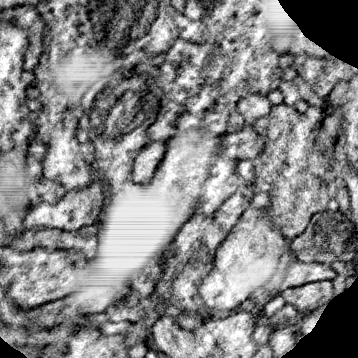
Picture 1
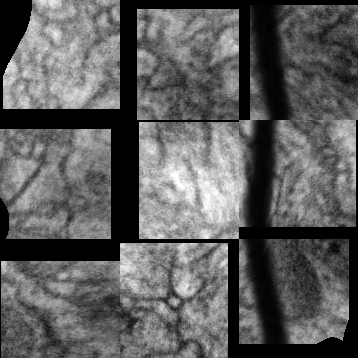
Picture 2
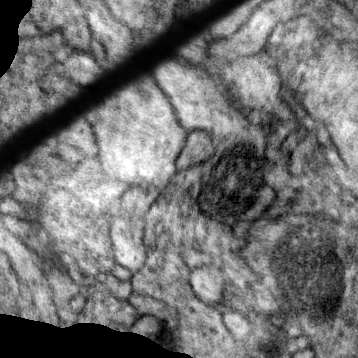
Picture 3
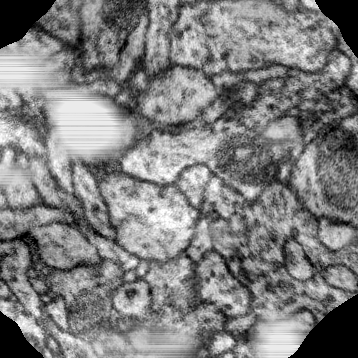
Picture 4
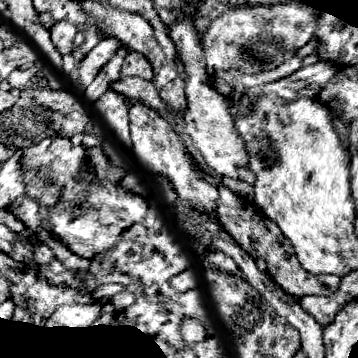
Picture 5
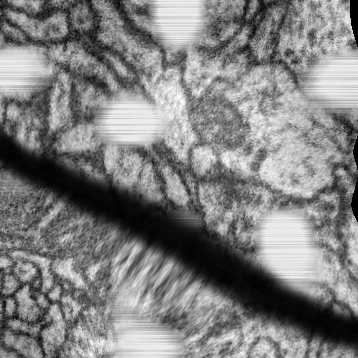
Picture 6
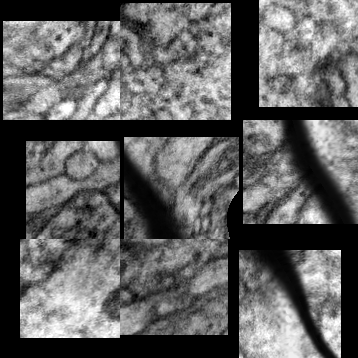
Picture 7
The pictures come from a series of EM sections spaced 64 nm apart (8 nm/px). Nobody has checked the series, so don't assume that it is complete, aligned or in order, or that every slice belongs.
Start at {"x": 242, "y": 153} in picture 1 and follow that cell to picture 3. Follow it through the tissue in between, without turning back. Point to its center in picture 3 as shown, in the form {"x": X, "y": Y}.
{"x": 137, "y": 200}

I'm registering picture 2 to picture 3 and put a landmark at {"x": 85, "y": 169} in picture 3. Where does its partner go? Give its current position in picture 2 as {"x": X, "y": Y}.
{"x": 187, "y": 213}

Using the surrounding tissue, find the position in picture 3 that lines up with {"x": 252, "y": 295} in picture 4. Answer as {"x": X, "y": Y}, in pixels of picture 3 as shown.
{"x": 142, "y": 261}

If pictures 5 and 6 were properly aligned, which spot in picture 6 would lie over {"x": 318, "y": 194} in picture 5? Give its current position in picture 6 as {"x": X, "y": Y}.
{"x": 298, "y": 132}

